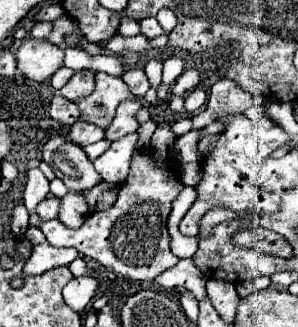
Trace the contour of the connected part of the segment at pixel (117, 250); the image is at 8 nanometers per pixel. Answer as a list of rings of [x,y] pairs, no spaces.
[[[136,153],[132,157],[128,179],[120,185],[118,201],[110,209],[90,213],[88,223],[80,229],[68,229],[58,221],[40,221],[36,213],[30,215],[30,225],[40,227],[54,247],[74,247],[80,255],[88,255],[102,267],[126,279],[152,281],[178,263],[170,251],[166,219],[172,209],[172,201],[182,187],[184,185],[178,181],[178,175],[158,167],[152,155]]]

